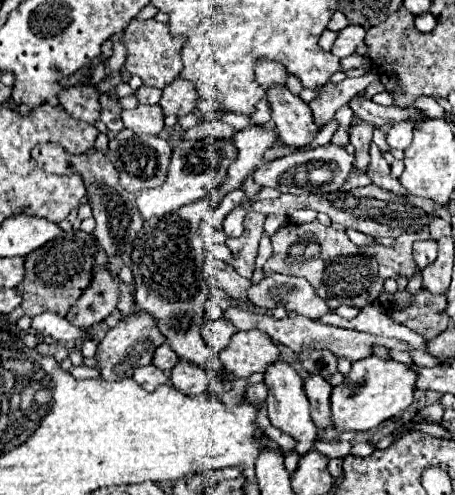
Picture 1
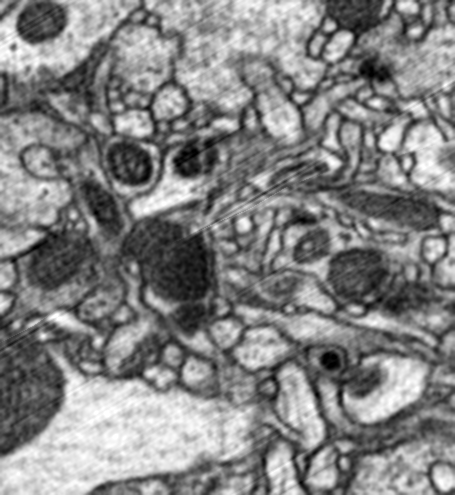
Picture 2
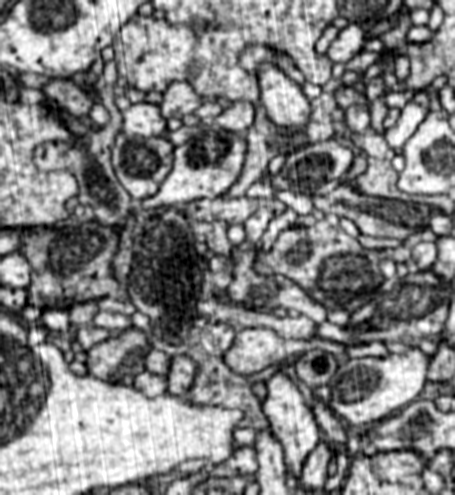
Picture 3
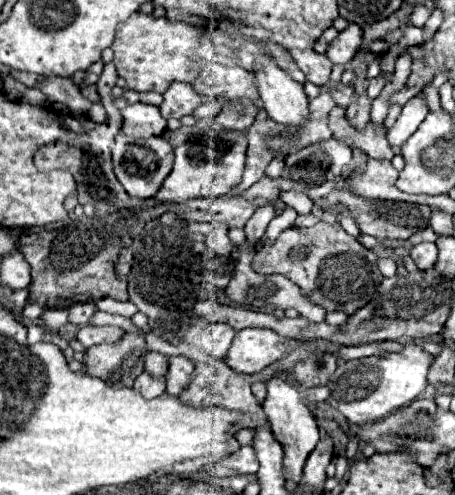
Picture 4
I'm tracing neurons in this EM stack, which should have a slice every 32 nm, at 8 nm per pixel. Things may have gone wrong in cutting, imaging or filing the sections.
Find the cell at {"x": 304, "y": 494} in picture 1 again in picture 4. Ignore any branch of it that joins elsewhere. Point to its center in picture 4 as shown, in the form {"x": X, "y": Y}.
{"x": 315, "y": 471}

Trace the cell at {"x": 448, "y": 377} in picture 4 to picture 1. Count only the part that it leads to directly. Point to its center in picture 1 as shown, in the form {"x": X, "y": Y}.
{"x": 446, "y": 346}

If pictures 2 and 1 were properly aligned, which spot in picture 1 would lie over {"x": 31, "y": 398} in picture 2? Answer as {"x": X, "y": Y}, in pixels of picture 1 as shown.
{"x": 22, "y": 402}

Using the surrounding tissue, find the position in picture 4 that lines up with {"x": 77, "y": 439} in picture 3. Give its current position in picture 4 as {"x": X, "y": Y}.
{"x": 77, "y": 439}

